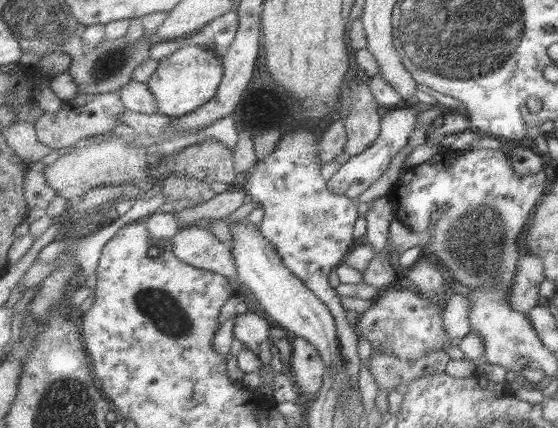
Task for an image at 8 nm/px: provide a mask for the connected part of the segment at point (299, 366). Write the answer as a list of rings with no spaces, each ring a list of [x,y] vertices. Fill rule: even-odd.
[[[292,337],[293,353],[287,366],[293,380],[301,387],[306,401],[319,398],[327,374],[326,361],[322,353],[306,338]]]

